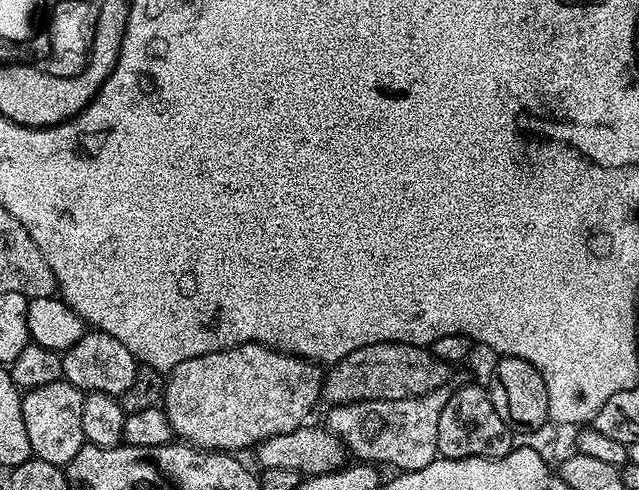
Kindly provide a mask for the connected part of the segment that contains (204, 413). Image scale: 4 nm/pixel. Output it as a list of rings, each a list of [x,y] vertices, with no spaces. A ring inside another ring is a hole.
[[[240,345],[187,359],[168,370],[163,408],[174,434],[182,442],[206,451],[252,450],[262,441],[290,433],[306,424],[310,420],[309,412],[316,407],[317,401],[319,405],[322,400],[322,380],[320,364],[270,349],[268,345]]]

